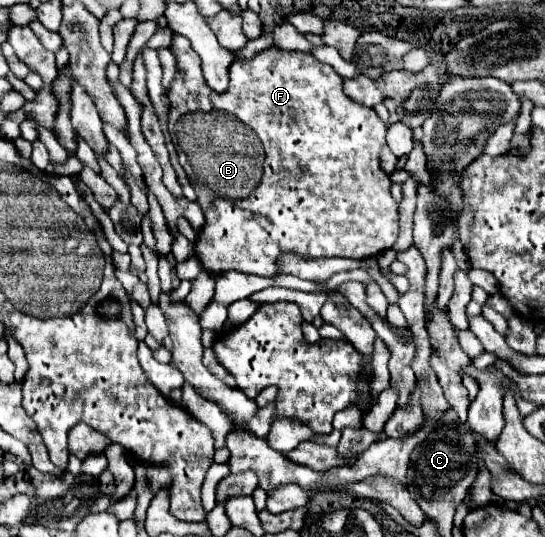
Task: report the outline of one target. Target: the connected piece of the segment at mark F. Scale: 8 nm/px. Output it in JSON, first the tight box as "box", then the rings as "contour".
{"box":[167,33,399,277],"contour":[[[173,33],[173,43],[169,47],[177,59],[177,75],[171,83],[171,89],[167,93],[169,101],[171,101],[171,117],[185,117],[185,113],[233,113],[235,117],[239,117],[241,121],[245,121],[245,125],[249,125],[249,129],[253,129],[255,137],[261,141],[261,147],[265,149],[265,171],[261,173],[261,181],[257,181],[257,185],[253,185],[253,189],[249,189],[249,197],[221,197],[221,193],[209,193],[209,189],[205,189],[205,185],[201,185],[201,181],[197,181],[197,177],[193,177],[193,169],[189,169],[189,165],[181,165],[189,177],[189,183],[193,185],[195,193],[197,193],[197,203],[201,205],[203,213],[205,213],[205,227],[199,231],[199,243],[195,245],[195,253],[197,259],[201,261],[201,265],[211,271],[211,273],[221,273],[221,271],[241,271],[241,273],[253,273],[253,275],[263,275],[263,277],[277,277],[279,275],[279,265],[277,265],[277,257],[281,253],[295,253],[301,257],[349,257],[349,259],[367,259],[367,257],[375,257],[379,251],[385,251],[389,247],[393,247],[393,243],[399,237],[399,213],[397,213],[397,203],[391,197],[391,179],[387,177],[387,173],[383,173],[383,169],[379,167],[379,151],[385,145],[385,135],[387,135],[387,125],[383,125],[383,121],[377,117],[377,113],[371,107],[359,105],[355,101],[351,101],[345,93],[343,93],[343,79],[331,69],[331,65],[323,65],[319,63],[311,53],[303,53],[303,51],[285,51],[279,47],[271,47],[265,49],[261,53],[257,53],[251,59],[235,59],[231,63],[231,81],[229,81],[229,89],[225,93],[215,93],[213,89],[209,89],[209,85],[203,79],[201,73],[201,61],[197,57],[197,53],[193,51],[191,43],[187,37]]]}

